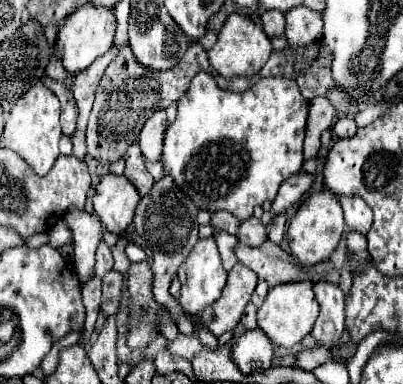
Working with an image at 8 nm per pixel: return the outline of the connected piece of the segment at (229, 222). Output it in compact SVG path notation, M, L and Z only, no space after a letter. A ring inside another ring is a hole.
M217 211L212 215L212 225L214 231L225 231L232 235L236 235L239 227L239 220L227 211Z

